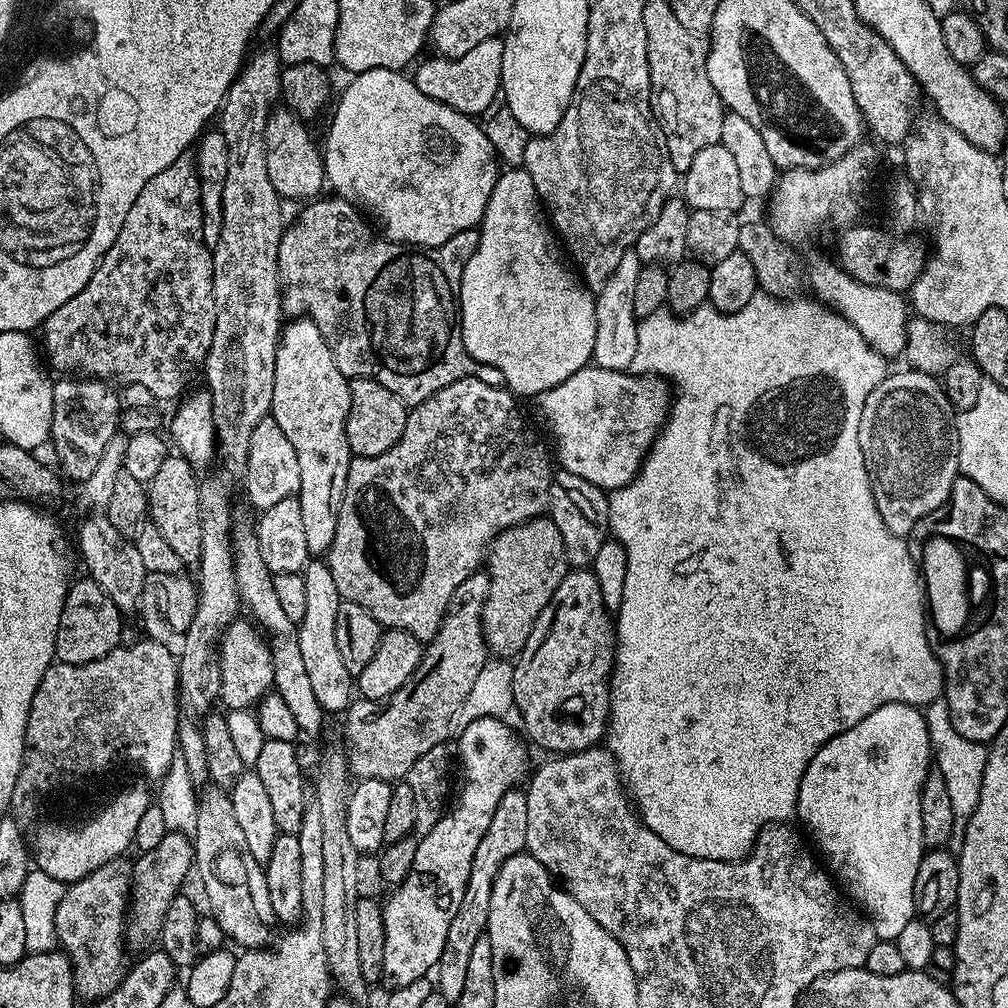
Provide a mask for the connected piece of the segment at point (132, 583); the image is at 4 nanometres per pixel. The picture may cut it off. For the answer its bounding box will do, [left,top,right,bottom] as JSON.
[80,511,147,614]

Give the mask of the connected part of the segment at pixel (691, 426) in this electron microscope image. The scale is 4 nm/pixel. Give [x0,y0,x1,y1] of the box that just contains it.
[606,298,987,860]

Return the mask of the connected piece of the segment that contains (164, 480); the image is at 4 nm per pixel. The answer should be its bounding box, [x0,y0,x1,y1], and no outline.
[146,454,202,566]

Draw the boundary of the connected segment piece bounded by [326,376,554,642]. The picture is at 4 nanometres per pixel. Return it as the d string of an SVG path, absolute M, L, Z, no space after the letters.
M467 376L458 382L450 382L450 386L442 386L442 390L415 405L406 418L406 430L402 430L402 438L398 438L398 442L394 442L394 446L390 446L386 454L352 457L350 474L346 474L346 494L338 510L334 542L326 553L326 563L330 574L334 574L334 586L338 586L341 600L358 602L358 606L370 610L370 614L374 614L376 621L385 629L406 630L421 642L433 640L442 626L444 615L448 612L448 603L454 590L458 590L458 586L462 586L462 582L466 582L466 578L470 578L473 572L485 563L486 553L492 547L496 535L514 527L515 524L534 520L549 511L548 499L554 464L552 468L547 450L540 445L539 438L528 429L527 422L520 417L516 403L517 397L507 387L486 386L486 382L478 382L478 378Z

